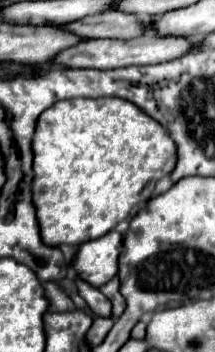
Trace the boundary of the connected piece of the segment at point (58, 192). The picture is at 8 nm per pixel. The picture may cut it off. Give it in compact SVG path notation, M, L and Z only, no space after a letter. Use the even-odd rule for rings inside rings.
M75 98L61 100L47 108L39 118L33 134L33 206L37 210L41 240L49 246L79 246L95 240L121 220L125 220L133 206L145 202L155 182L171 174L177 162L175 142L151 116L141 112L133 102L121 98Z

